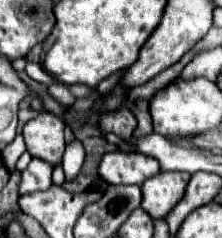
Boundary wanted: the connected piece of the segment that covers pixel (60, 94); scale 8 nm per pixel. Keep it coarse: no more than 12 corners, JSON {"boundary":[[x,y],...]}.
{"boundary":[[58,82],[49,86],[48,92],[66,107],[76,98],[68,88]]}

